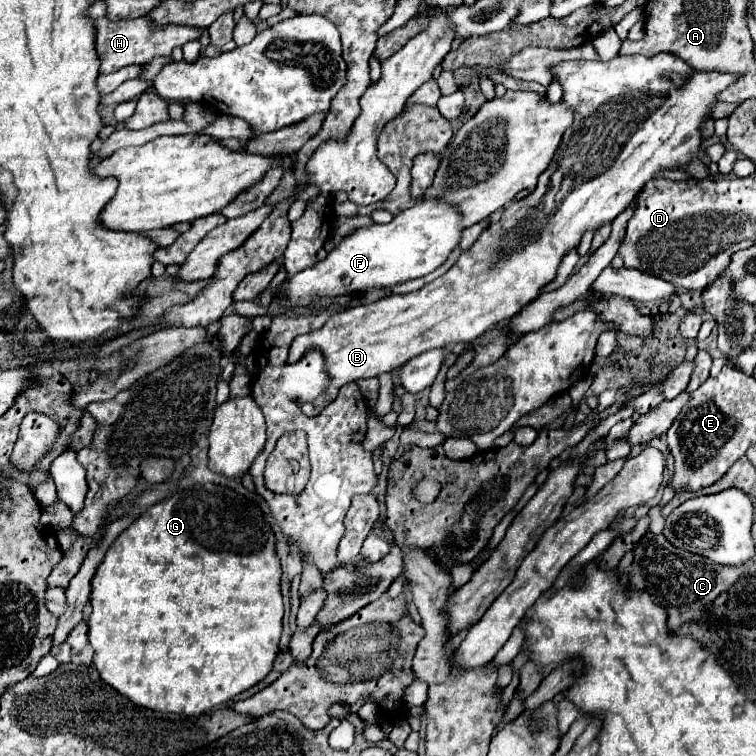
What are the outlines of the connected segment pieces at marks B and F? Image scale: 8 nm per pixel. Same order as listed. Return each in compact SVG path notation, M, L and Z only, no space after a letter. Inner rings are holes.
M660 53L652 59L642 55L618 55L606 63L564 61L560 65L554 65L550 71L552 81L558 81L562 87L562 101L570 105L570 109L574 109L574 121L564 131L562 143L558 145L548 169L540 175L536 189L522 201L510 203L504 209L500 223L488 225L488 229L482 231L476 243L468 251L462 251L462 255L450 267L450 271L438 277L434 283L428 283L420 291L408 295L390 295L370 305L350 307L338 315L332 315L320 327L320 331L316 329L296 337L288 353L288 363L298 363L298 359L302 359L306 351L318 349L326 357L326 371L330 375L330 385L322 395L318 395L314 401L300 403L306 415L318 415L324 409L324 405L334 401L340 387L346 383L394 371L412 357L430 349L448 347L454 343L468 345L500 321L520 313L530 301L534 301L540 295L540 289L556 277L556 269L562 257L580 243L584 231L598 229L600 225L610 223L624 209L628 209L634 197L642 191L644 183L650 181L658 169L676 169L698 157L702 137L700 123L706 117L710 117L716 105L716 95L736 81L736 75L730 73L690 75L690 67L678 61L678 57L672 57L670 53ZM670 73L688 75L686 85L676 89L676 85L668 79ZM564 177L588 179L582 179L582 185L572 185L570 191L564 191Z
M436 199L416 201L414 207L398 213L390 223L372 223L370 227L356 229L344 237L324 261L318 261L310 269L282 281L272 297L286 299L298 307L308 307L326 297L336 299L368 289L394 287L428 275L440 267L450 251L460 243L460 223L462 215L456 207Z

